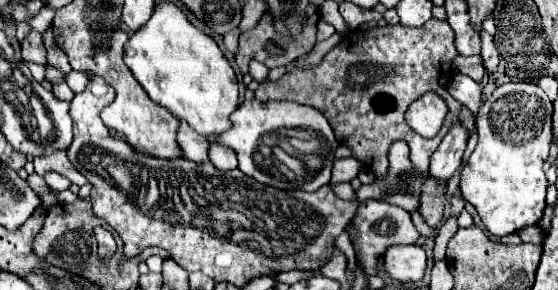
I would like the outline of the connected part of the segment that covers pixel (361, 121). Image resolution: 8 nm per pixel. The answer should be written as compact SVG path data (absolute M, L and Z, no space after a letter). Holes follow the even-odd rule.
M431 18L421 28L407 28L401 24L387 24L383 28L375 26L367 30L359 28L345 34L317 66L311 66L307 70L293 68L277 82L261 82L255 98L259 102L291 100L317 108L333 126L339 144L351 148L353 156L363 164L363 168L373 172L375 178L387 176L387 148L391 146L391 142L399 138L407 140L411 148L409 158L413 170L419 178L423 178L429 170L431 154L441 144L453 124L461 122L469 136L475 130L473 112L447 92L451 62L455 56L459 54L455 48L453 30L447 20ZM431 90L445 98L449 106L449 116L439 136L433 140L425 140L407 126L403 114L413 100Z

